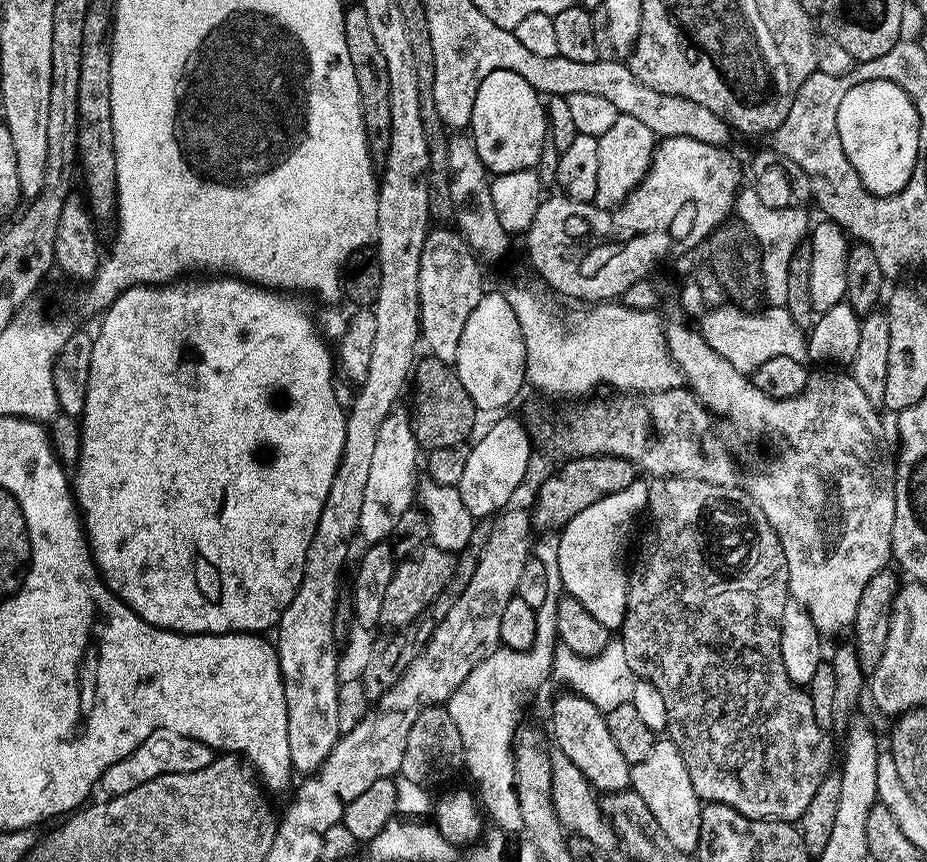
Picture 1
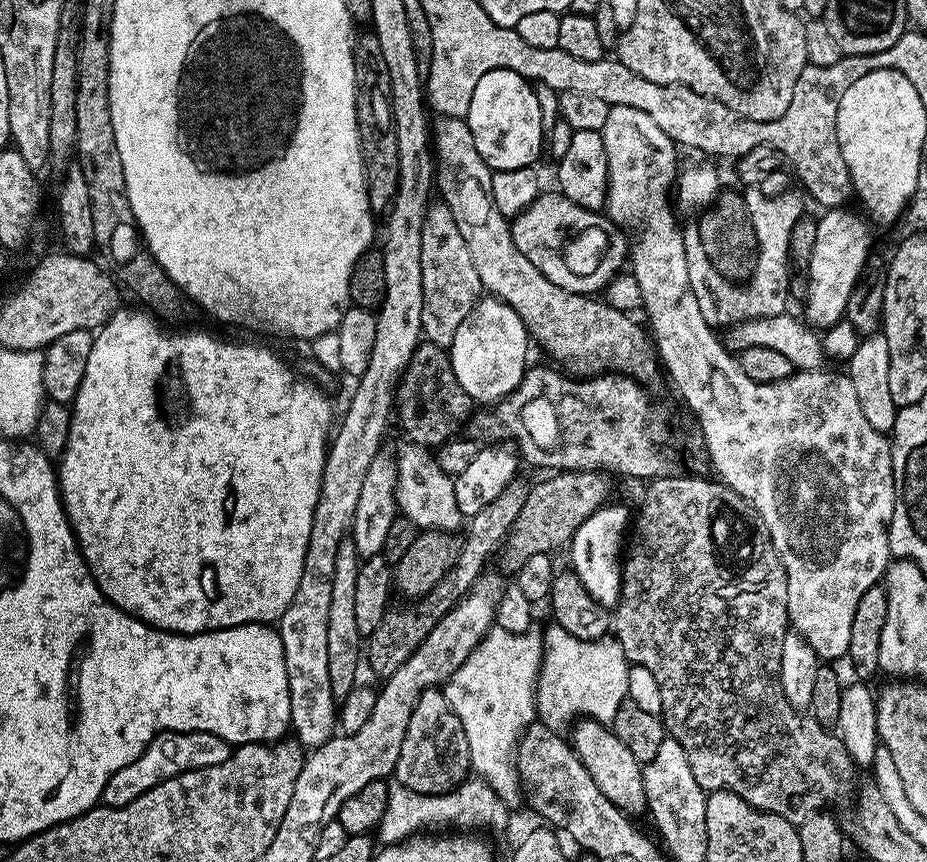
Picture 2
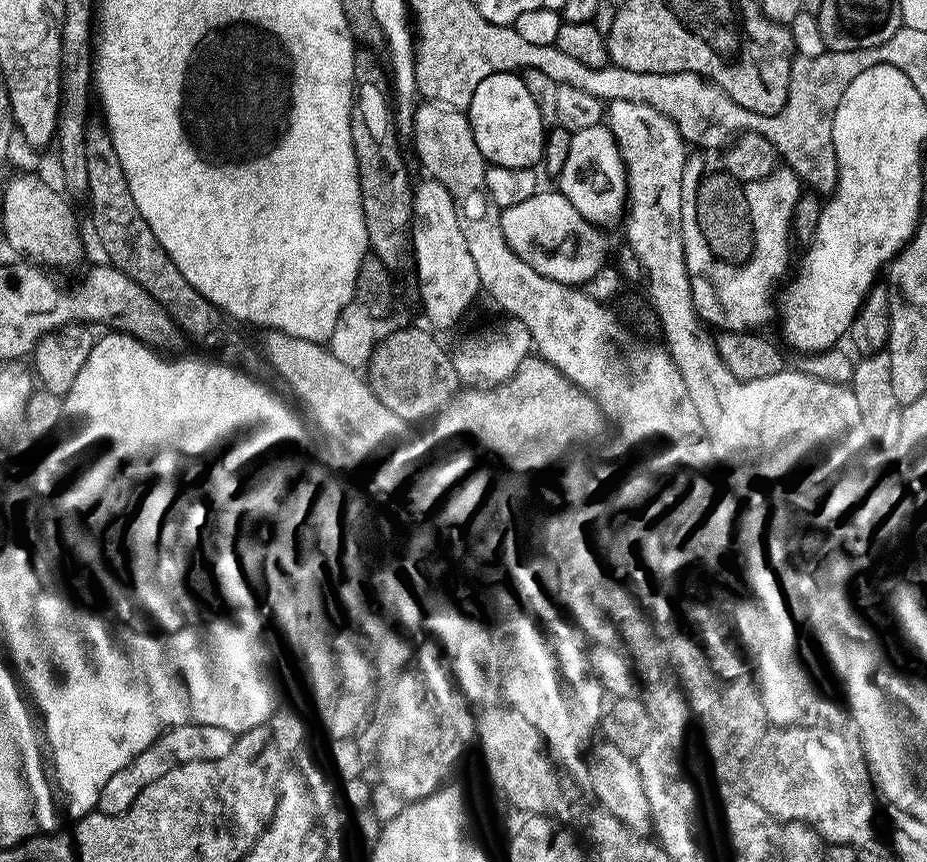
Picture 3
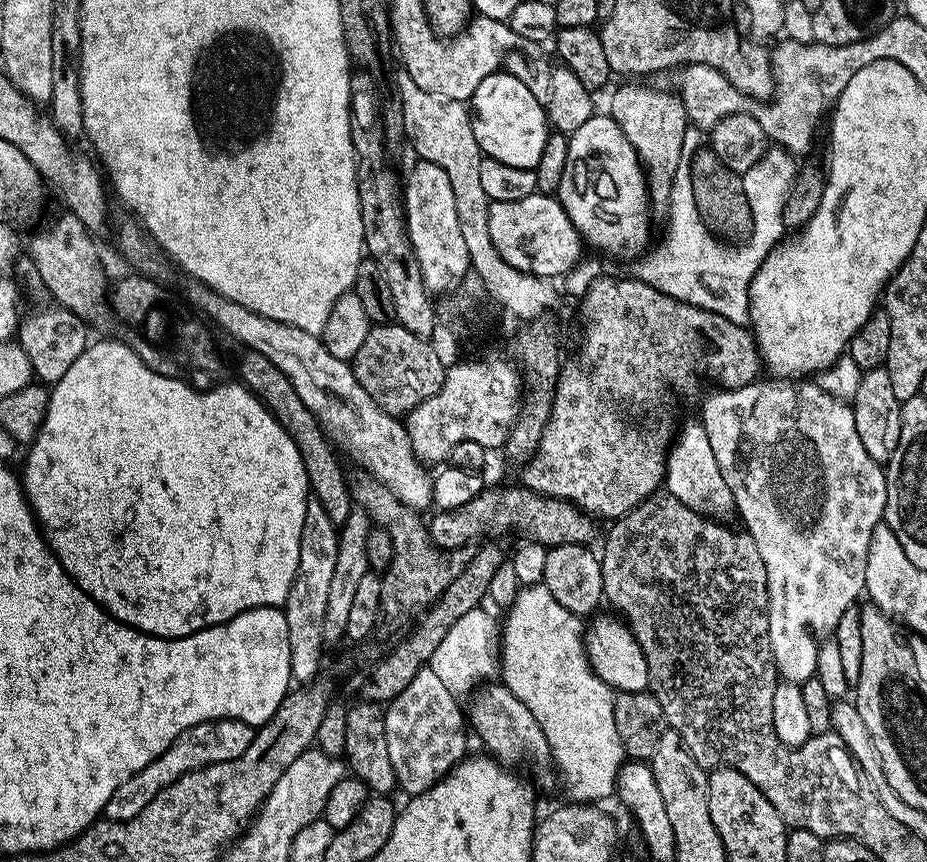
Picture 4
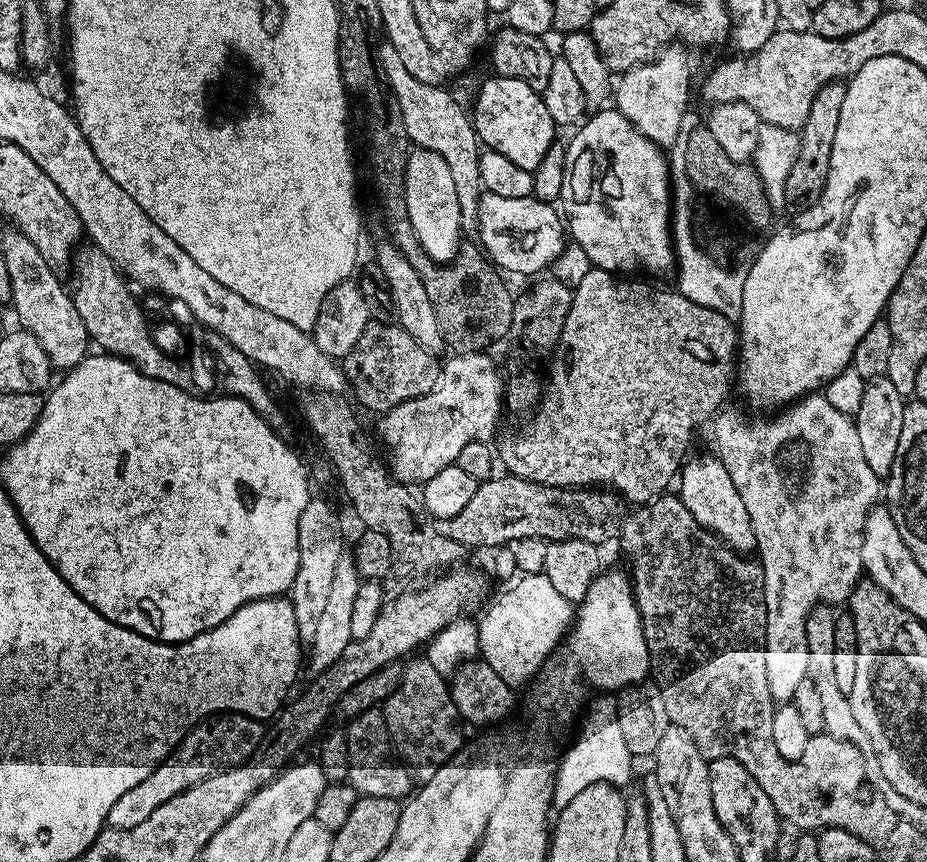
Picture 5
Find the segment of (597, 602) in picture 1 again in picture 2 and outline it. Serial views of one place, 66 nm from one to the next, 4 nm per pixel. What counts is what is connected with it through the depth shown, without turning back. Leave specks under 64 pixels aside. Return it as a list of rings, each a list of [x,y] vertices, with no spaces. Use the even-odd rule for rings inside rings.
[[[609,502],[578,526],[570,541],[572,548],[571,571],[576,573],[588,593],[603,608],[611,609],[620,599],[620,570],[622,545],[630,528],[630,512],[624,504]],[[625,531],[625,532],[624,532]],[[621,543],[621,544],[620,544]]]

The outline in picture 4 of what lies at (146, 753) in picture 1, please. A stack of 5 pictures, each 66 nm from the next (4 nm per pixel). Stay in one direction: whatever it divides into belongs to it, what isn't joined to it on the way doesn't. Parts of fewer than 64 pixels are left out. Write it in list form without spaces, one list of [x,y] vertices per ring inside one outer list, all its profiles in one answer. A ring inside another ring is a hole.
[[[227,718],[207,720],[198,726],[186,729],[157,760],[150,762],[150,766],[146,766],[132,779],[122,782],[122,786],[118,786],[118,790],[114,790],[110,802],[106,802],[103,815],[110,820],[134,818],[163,788],[170,786],[178,777],[211,764],[230,762],[234,758],[246,754],[246,750],[250,750],[255,737],[256,728],[253,725]]]

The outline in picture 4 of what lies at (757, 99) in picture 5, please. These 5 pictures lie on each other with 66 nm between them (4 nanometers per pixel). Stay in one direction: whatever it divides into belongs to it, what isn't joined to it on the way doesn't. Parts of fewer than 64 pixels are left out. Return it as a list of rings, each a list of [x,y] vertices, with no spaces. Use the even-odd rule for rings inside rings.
[[[872,37],[862,38],[862,42],[850,42],[848,48],[842,46],[826,46],[825,44],[803,44],[787,38],[781,39],[775,49],[771,49],[772,76],[776,79],[776,91],[767,102],[761,102],[743,96],[731,82],[718,70],[705,64],[687,65],[679,73],[680,88],[678,95],[688,112],[689,121],[703,130],[711,130],[719,120],[730,114],[749,112],[758,118],[762,130],[769,141],[786,149],[793,156],[803,157],[803,152],[812,148],[816,140],[816,131],[820,123],[825,123],[836,100],[846,90],[850,76],[858,74],[858,70],[866,70],[872,62]],[[844,60],[848,69],[844,72]],[[684,72],[684,73],[683,73]],[[847,72],[847,74],[846,74]]]

